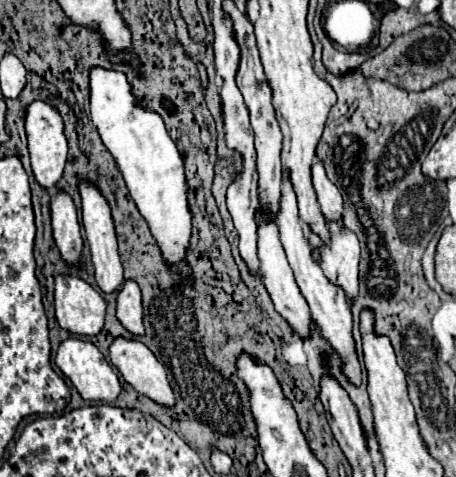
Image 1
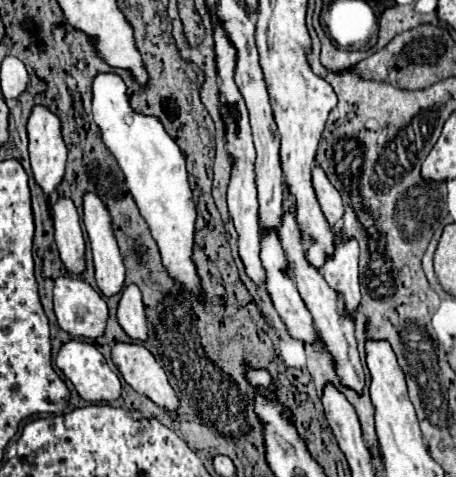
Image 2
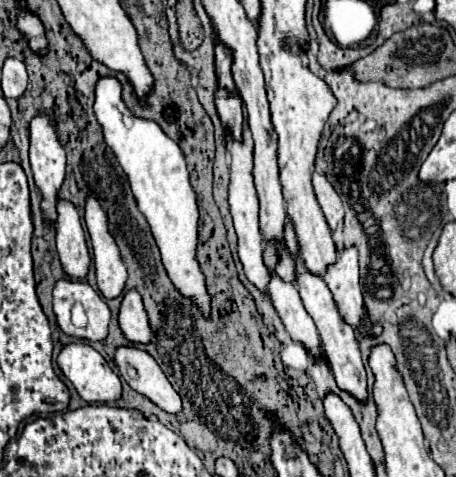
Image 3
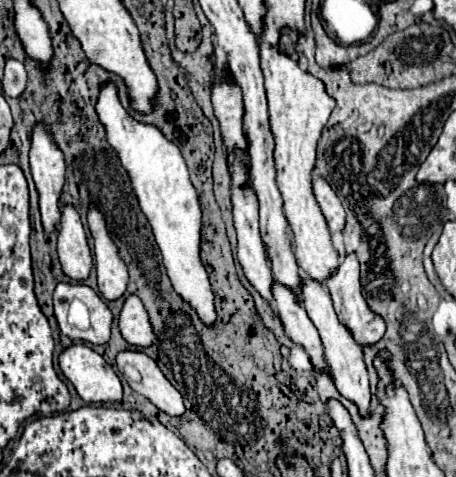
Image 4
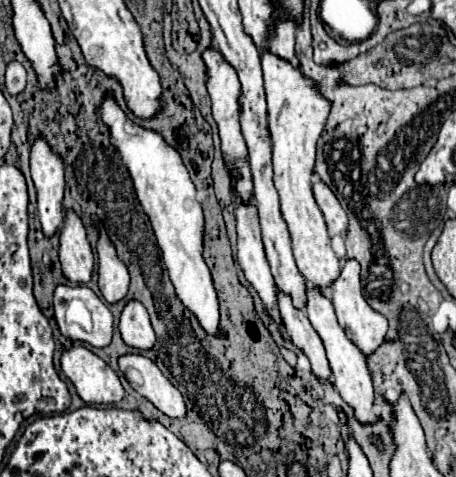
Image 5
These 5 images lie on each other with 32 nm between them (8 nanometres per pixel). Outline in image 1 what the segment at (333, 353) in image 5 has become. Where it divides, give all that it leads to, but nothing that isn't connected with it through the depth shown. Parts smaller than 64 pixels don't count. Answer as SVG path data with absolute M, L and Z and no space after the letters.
M284 174L284 188L282 188L282 200L280 200L280 212L278 212L278 228L280 228L280 242L286 250L290 268L294 272L296 284L304 296L304 300L310 306L312 312L312 320L316 322L316 326L320 328L322 336L328 340L328 344L334 348L334 352L340 356L342 360L342 374L348 378L350 384L360 386L362 384L362 366L356 354L356 346L354 346L354 338L352 338L352 314L346 302L344 292L340 292L340 288L336 288L334 284L328 284L326 276L322 274L320 266L312 260L310 256L310 244L302 232L302 224L298 220L298 208L296 208L296 196L292 192L292 186L288 184L288 178Z

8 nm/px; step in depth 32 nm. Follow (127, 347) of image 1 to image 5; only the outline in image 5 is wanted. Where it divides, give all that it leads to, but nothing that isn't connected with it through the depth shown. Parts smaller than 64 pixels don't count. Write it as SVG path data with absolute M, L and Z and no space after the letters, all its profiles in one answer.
M126 354L126 356L120 356L118 366L128 378L130 386L140 396L150 400L160 412L178 420L186 416L186 404L180 390L156 368L152 360L144 356Z

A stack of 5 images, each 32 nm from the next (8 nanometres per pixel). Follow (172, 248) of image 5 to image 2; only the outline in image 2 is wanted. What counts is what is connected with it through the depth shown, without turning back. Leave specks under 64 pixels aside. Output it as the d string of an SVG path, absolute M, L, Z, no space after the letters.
M98 74L94 80L92 114L100 126L106 148L118 160L126 184L136 200L140 214L146 218L150 232L160 248L164 268L172 280L186 292L196 294L204 302L202 280L192 260L194 228L196 228L196 202L188 184L184 154L178 144L164 132L160 120L154 116L136 114L126 98L126 86L118 74Z

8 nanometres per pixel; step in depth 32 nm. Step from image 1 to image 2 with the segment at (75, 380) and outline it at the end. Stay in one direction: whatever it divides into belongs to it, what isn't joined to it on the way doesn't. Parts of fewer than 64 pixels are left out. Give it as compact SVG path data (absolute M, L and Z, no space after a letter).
M82 340L66 342L56 356L56 366L74 384L74 388L78 390L82 400L86 400L86 402L114 402L120 398L120 390L122 390L120 378L116 376L116 372L108 366L104 356L92 344L82 342Z

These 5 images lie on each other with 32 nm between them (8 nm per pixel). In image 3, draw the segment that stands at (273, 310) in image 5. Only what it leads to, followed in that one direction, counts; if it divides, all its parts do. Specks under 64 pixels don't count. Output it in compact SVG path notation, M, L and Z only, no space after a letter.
M244 122L244 134L242 134L244 142L230 142L228 144L228 152L232 156L232 164L230 164L230 214L234 218L234 228L238 234L238 258L244 266L246 278L264 294L268 296L268 282L270 282L270 270L264 262L264 242L260 236L260 228L258 228L258 198L256 198L256 190L254 190L254 182L252 182L252 140L248 140L248 126Z

